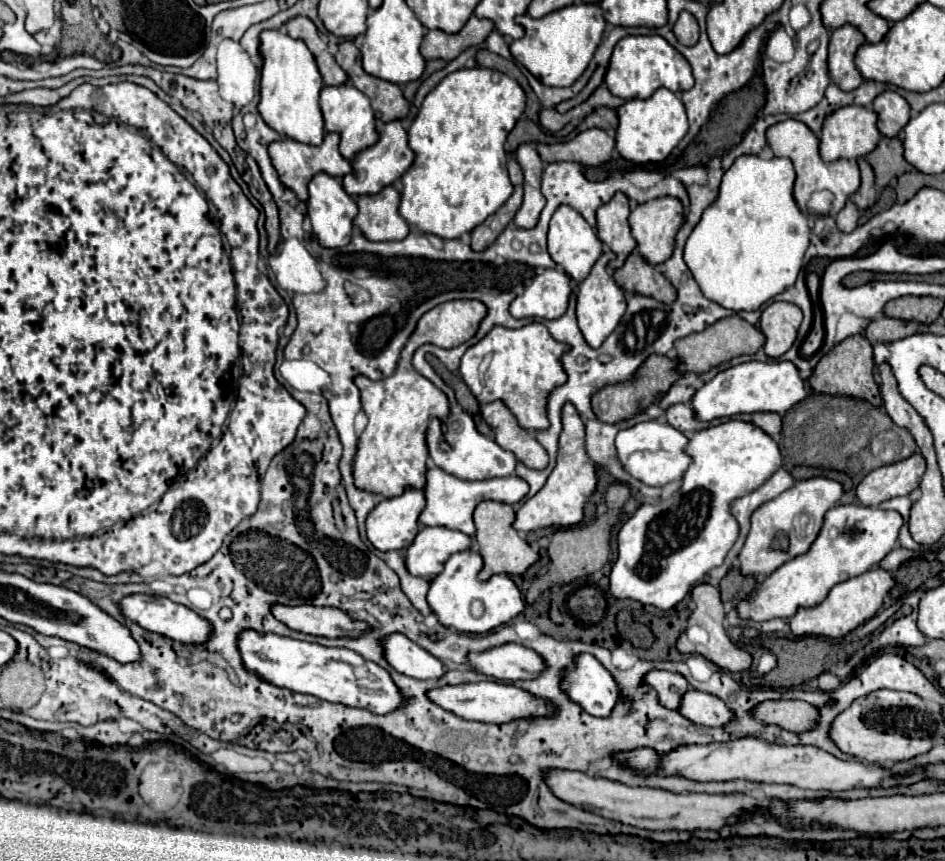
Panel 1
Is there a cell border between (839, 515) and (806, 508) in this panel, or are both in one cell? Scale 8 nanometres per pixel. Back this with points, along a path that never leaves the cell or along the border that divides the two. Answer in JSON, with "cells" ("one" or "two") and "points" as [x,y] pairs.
{"cells":"two","points":[[810,550],[810,546],[812,546],[814,540],[816,540],[821,532],[826,512],[839,503]]}

